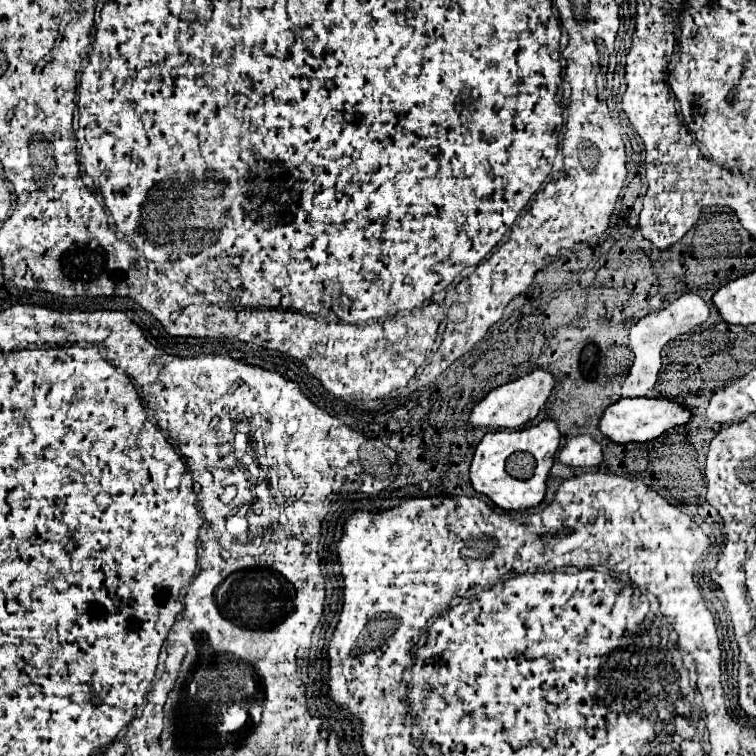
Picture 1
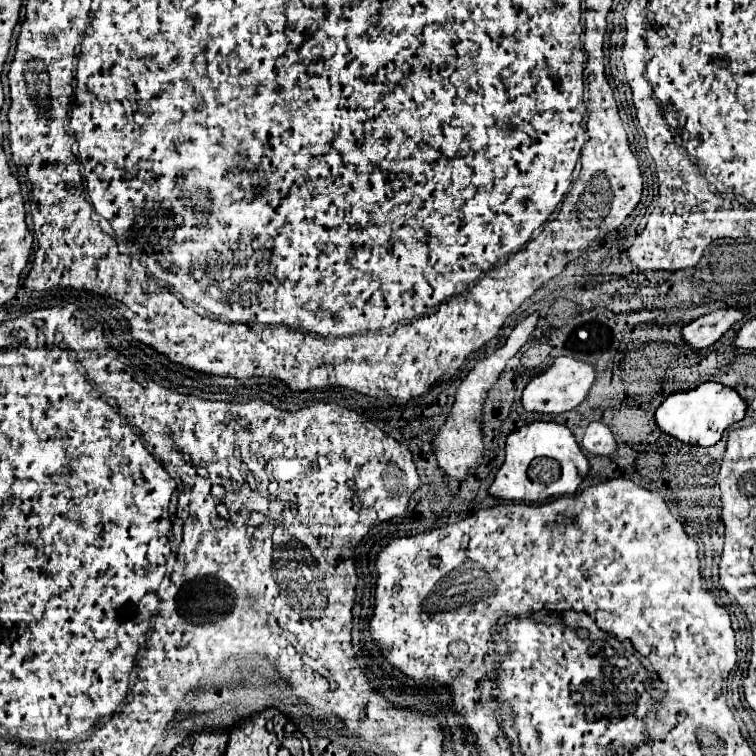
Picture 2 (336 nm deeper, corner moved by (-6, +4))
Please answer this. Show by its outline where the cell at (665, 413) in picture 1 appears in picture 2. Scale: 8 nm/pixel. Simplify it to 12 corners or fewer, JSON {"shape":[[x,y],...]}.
{"shape":[[718,382],[670,394],[662,432],[714,446],[744,418],[746,400]]}

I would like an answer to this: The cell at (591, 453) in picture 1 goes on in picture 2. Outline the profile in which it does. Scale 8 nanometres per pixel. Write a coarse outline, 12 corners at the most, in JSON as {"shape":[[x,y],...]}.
{"shape":[[604,422],[588,424],[582,444],[590,454],[608,456],[618,448]]}

